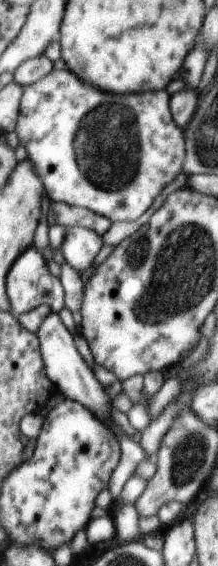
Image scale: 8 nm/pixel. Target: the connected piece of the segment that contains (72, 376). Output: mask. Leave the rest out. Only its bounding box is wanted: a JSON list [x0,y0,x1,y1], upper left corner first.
[34,312,111,422]

